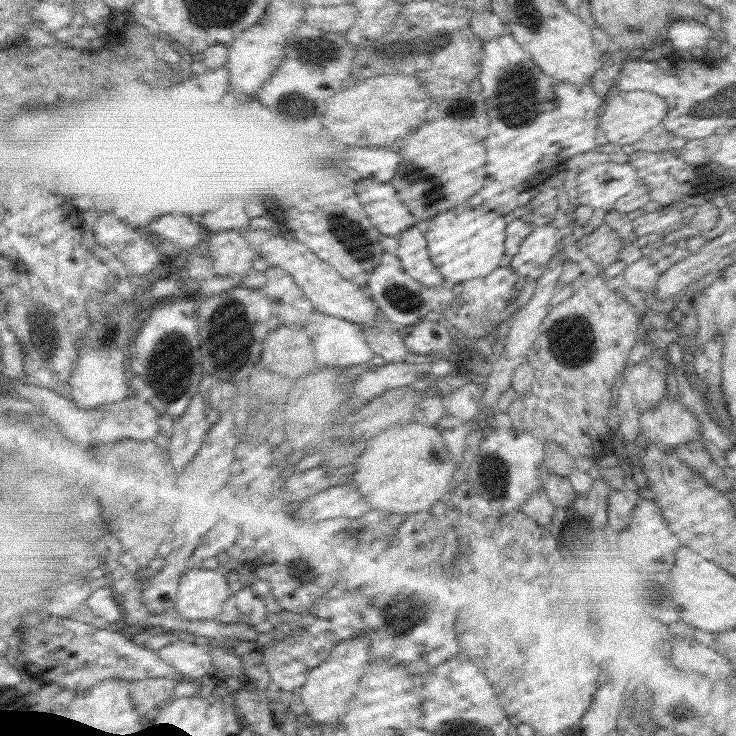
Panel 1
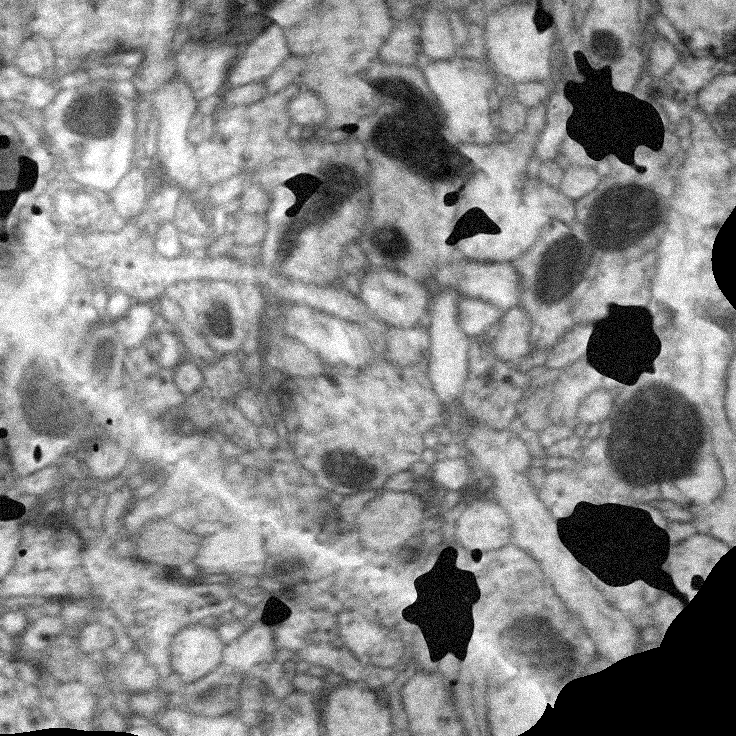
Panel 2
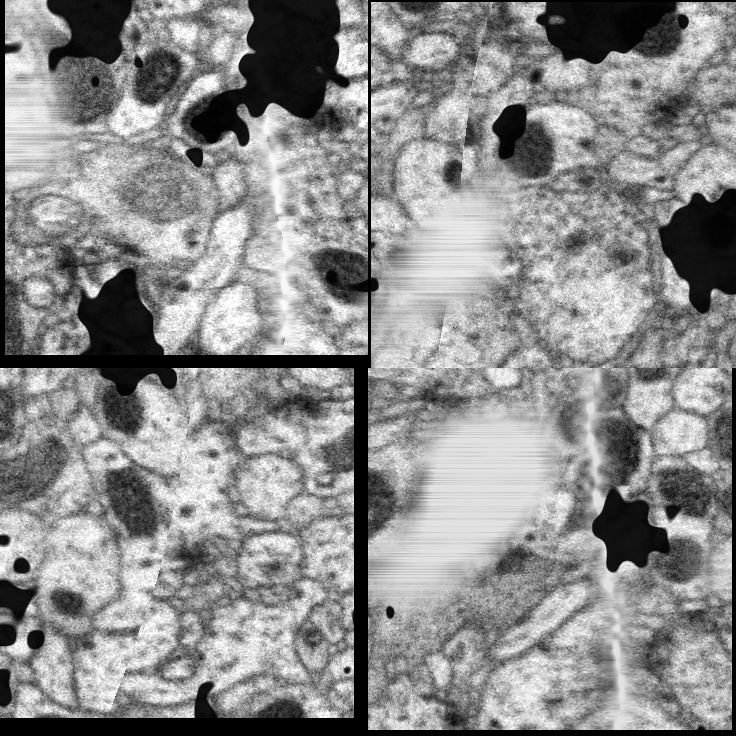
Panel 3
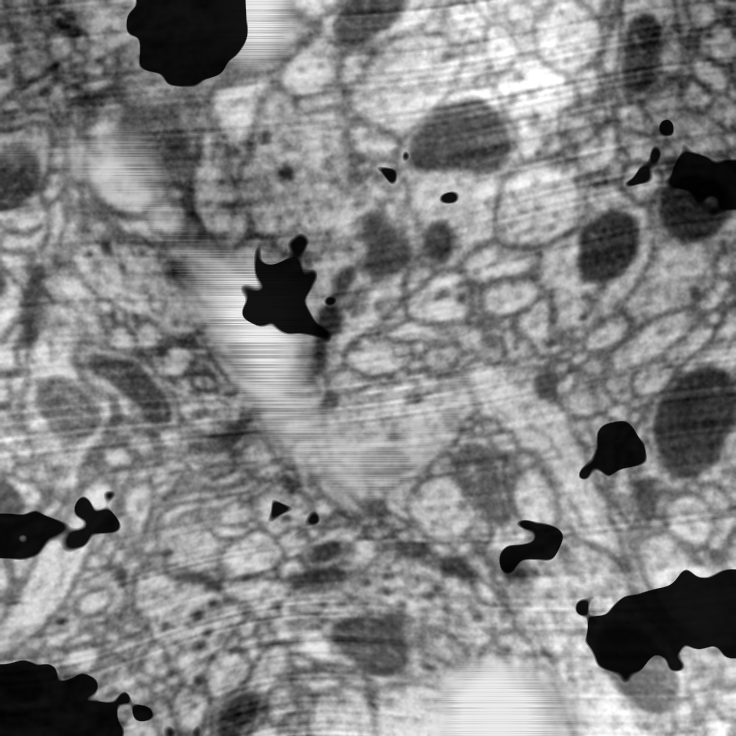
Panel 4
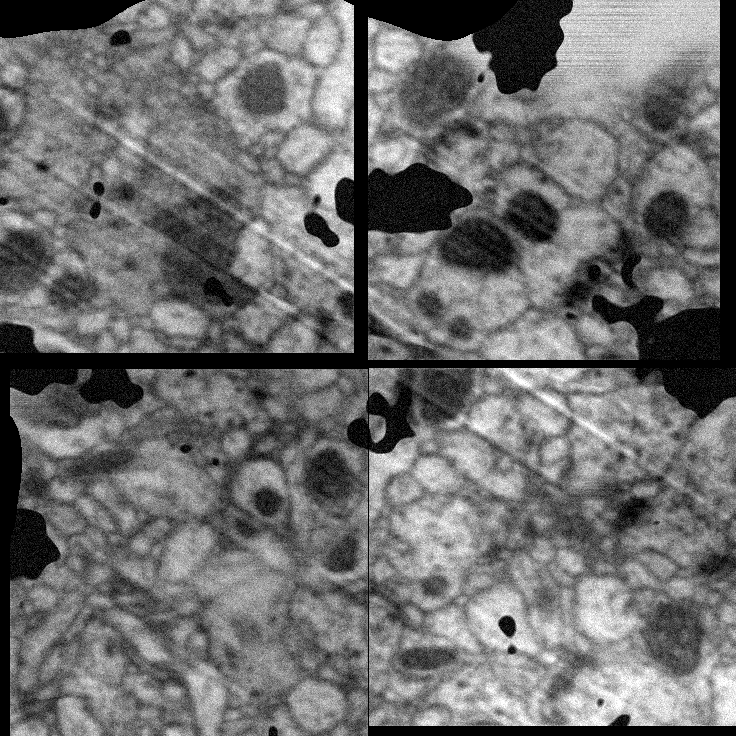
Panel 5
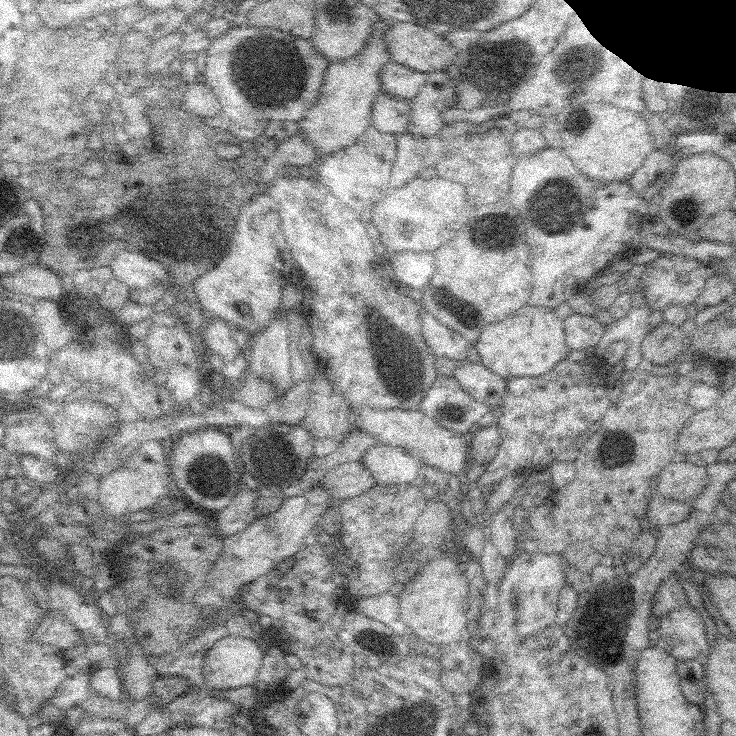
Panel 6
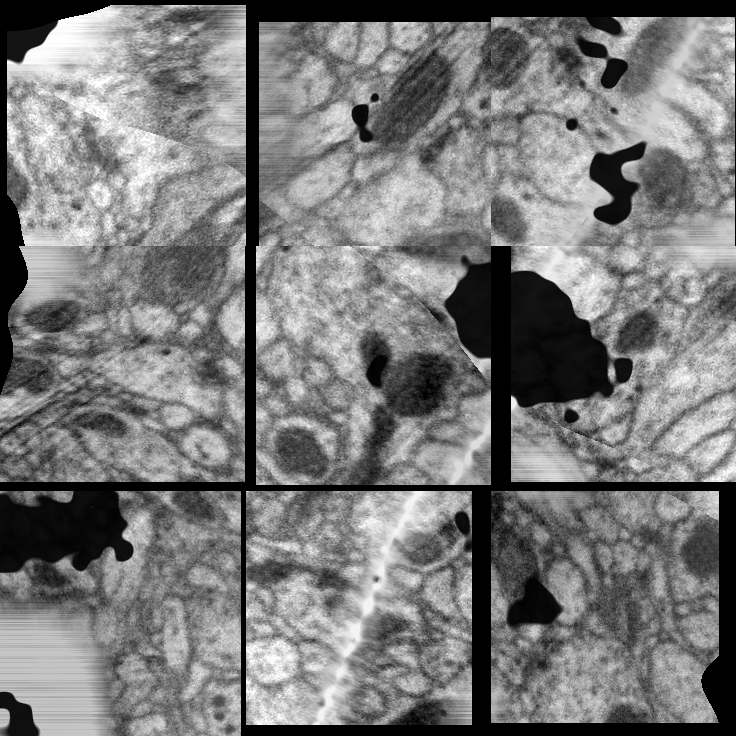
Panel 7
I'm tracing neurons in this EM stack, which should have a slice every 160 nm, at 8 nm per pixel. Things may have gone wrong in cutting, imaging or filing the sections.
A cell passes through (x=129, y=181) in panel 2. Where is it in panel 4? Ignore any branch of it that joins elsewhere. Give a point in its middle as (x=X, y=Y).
(x=166, y=218)

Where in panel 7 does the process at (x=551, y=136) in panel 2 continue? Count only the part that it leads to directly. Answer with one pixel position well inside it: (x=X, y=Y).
(x=627, y=259)

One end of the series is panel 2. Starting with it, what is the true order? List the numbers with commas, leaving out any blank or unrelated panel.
2, 4, 7, 5, 6, 1, 3

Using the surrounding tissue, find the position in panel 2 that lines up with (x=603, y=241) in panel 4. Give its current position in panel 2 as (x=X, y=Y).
(x=555, y=264)

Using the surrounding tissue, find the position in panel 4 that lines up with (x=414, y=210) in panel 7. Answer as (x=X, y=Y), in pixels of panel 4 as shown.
(x=424, y=83)

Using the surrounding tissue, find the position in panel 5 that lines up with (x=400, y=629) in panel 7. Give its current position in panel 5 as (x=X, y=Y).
(x=418, y=665)

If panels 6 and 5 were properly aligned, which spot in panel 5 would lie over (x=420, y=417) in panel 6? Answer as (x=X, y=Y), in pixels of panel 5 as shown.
(x=460, y=434)

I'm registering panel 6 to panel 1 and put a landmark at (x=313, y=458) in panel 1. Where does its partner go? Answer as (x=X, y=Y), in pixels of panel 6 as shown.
(x=368, y=565)

